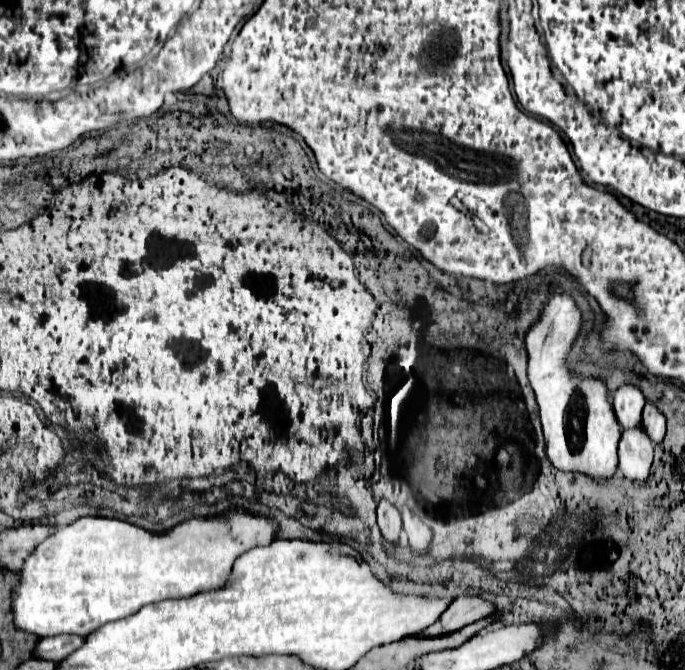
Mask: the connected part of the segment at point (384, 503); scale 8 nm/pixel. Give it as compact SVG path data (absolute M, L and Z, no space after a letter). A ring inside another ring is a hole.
M382 499L378 503L378 527L386 541L390 543L398 541L402 531L402 517L400 517L400 511L388 499Z

